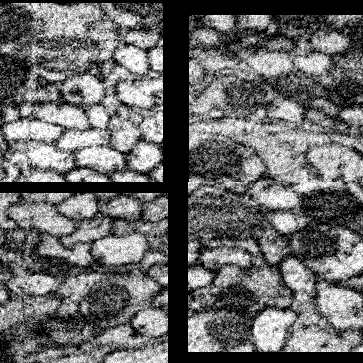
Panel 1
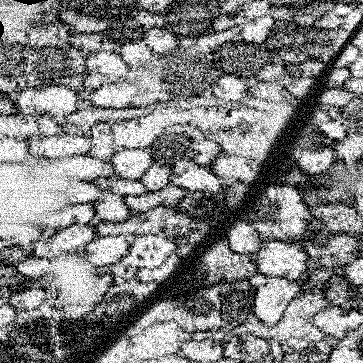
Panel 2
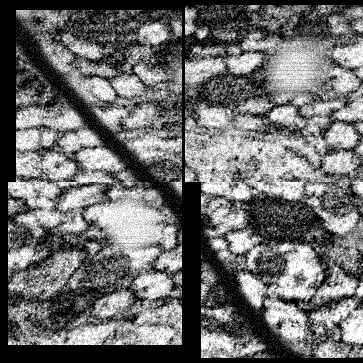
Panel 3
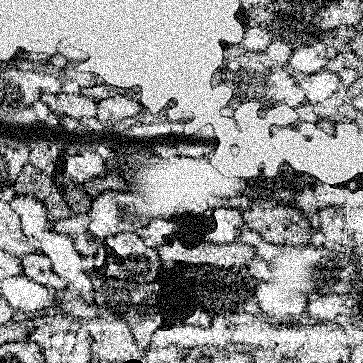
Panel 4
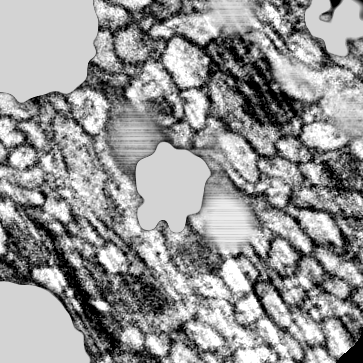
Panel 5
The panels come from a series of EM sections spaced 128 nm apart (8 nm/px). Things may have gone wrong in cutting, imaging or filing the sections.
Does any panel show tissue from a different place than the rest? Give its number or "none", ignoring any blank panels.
none

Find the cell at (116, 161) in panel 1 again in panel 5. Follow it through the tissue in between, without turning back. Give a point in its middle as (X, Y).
(295, 321)

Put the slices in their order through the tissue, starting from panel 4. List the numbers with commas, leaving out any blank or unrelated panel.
4, 5, 2, 3, 1

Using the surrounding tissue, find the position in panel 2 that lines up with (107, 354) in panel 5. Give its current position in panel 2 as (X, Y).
(155, 13)

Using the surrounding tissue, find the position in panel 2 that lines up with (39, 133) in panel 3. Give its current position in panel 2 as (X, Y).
(37, 141)

